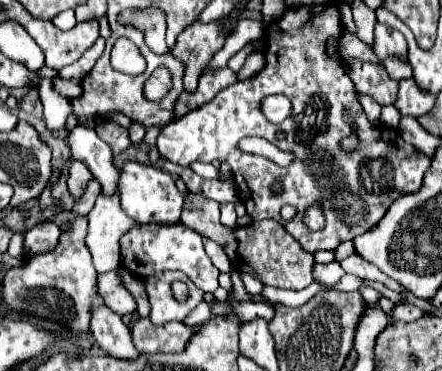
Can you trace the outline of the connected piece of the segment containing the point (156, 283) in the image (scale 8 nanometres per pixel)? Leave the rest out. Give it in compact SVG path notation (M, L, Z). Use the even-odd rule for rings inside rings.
M163 271L157 275L151 275L145 279L145 289L151 301L151 321L155 325L163 325L169 321L183 321L201 301L203 301L203 291L187 279L187 275L179 271ZM173 281L183 281L189 285L189 299L185 303L177 303L173 293L171 293L171 283Z

